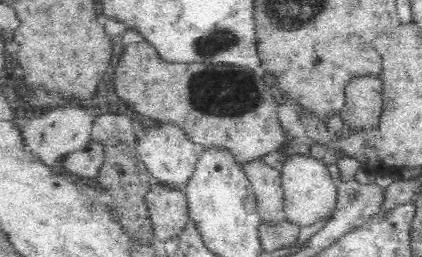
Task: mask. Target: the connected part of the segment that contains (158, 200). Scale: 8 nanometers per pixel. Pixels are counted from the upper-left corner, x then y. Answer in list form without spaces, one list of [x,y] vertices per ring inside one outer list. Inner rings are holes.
[[[153,180],[145,195],[153,234],[161,241],[168,241],[181,234],[189,221],[187,195],[171,184]]]

